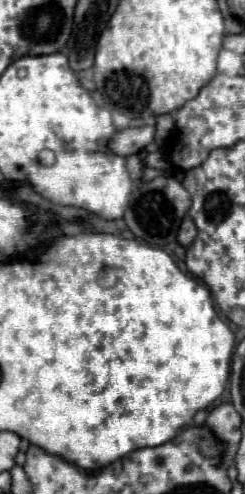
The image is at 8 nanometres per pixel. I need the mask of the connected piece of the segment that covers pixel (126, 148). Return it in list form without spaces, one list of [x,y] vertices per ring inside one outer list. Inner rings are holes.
[[[155,124],[141,126],[141,128],[119,130],[117,136],[109,142],[109,148],[111,148],[111,152],[127,158],[127,156],[139,152],[141,148],[145,148],[155,138],[155,130],[157,130]]]

